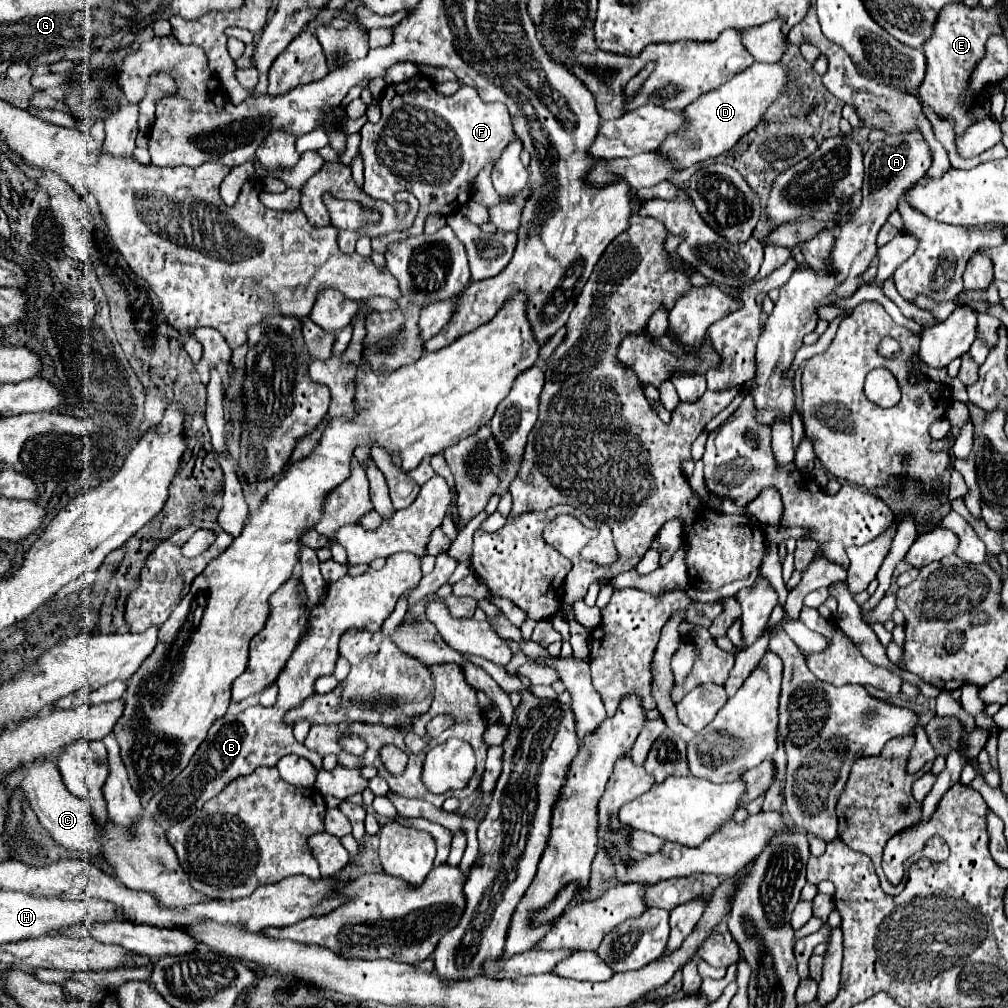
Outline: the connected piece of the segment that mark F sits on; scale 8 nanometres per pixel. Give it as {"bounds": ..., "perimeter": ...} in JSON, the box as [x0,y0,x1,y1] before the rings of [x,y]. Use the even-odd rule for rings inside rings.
{"bounds":[360,75,516,255],"perimeter":[[[418,75],[412,77],[410,81],[388,85],[384,89],[380,107],[382,107],[380,121],[378,123],[368,121],[360,131],[362,135],[360,151],[364,155],[364,191],[368,191],[370,197],[384,199],[388,203],[394,199],[396,191],[410,191],[420,201],[420,213],[408,231],[396,231],[372,239],[372,251],[384,255],[388,243],[396,243],[396,239],[408,239],[412,235],[420,235],[428,215],[438,213],[446,217],[450,213],[460,211],[460,207],[466,205],[470,199],[470,191],[476,183],[478,173],[488,163],[496,163],[496,159],[500,159],[500,151],[504,151],[504,147],[508,147],[508,143],[516,139],[516,133],[512,127],[512,117],[508,115],[508,107],[504,107],[504,103],[486,103],[480,99],[478,91],[468,85],[462,85],[460,91],[456,91],[452,97],[444,97],[436,93],[434,83],[428,77],[418,77]]]}

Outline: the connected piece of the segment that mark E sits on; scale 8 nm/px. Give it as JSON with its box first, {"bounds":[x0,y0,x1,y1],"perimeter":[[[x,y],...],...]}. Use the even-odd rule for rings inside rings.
{"bounds":[918,3,1004,135],"perimeter":[[[954,3],[944,7],[940,11],[940,17],[934,25],[932,37],[924,43],[924,55],[926,55],[926,77],[918,89],[922,105],[930,107],[938,117],[944,117],[946,121],[954,123],[954,133],[962,135],[972,123],[976,123],[976,115],[972,111],[976,105],[984,99],[988,99],[990,85],[982,89],[978,95],[970,95],[970,81],[972,81],[972,71],[984,59],[986,51],[986,41],[992,35],[1004,35],[1002,31],[1002,11],[998,5],[992,5],[990,9],[984,9],[980,5],[976,7],[964,7],[962,3]],[[966,97],[970,101],[966,101]]]}

